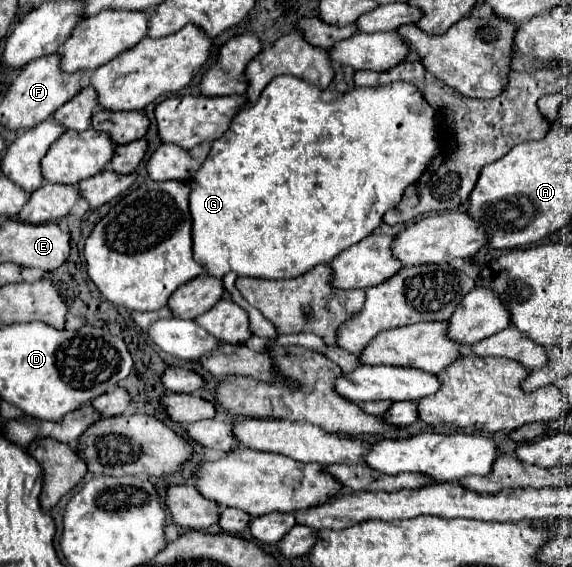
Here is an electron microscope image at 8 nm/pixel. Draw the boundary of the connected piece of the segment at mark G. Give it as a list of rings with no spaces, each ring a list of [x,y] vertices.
[[[293,75],[275,77],[261,93],[259,101],[247,109],[241,109],[227,133],[211,145],[209,157],[193,177],[191,187],[191,215],[193,215],[193,255],[195,261],[201,263],[209,275],[223,277],[229,271],[235,271],[245,277],[263,277],[263,279],[293,279],[319,263],[329,263],[343,249],[355,245],[357,241],[369,237],[379,225],[383,215],[397,207],[403,199],[403,193],[409,185],[417,183],[427,165],[435,155],[439,155],[439,111],[433,109],[419,93],[415,85],[407,81],[397,81],[393,85],[379,87],[353,87],[353,91],[339,93],[335,89],[321,89],[309,85]]]

